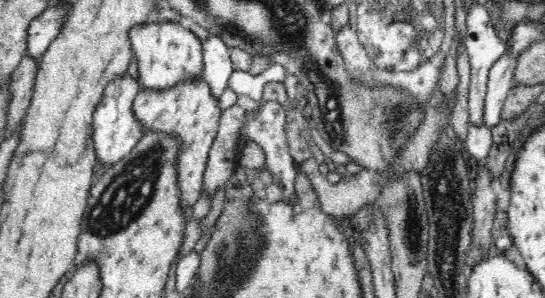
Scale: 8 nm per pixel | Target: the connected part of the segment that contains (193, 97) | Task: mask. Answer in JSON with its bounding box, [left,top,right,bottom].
[133,77,221,207]

